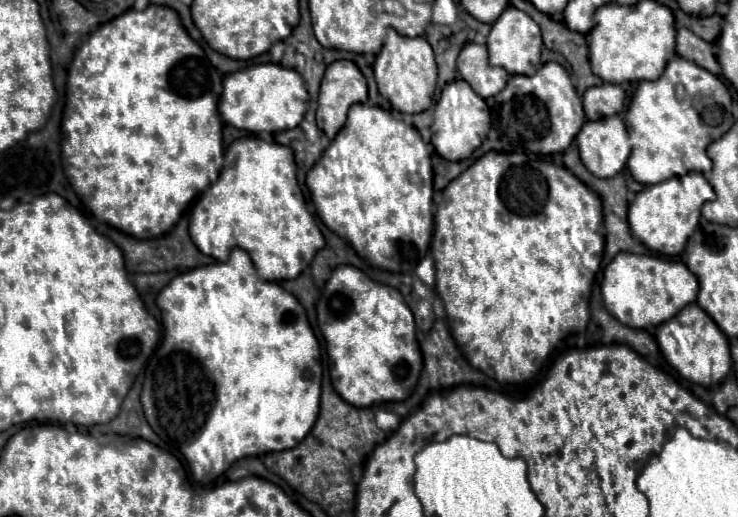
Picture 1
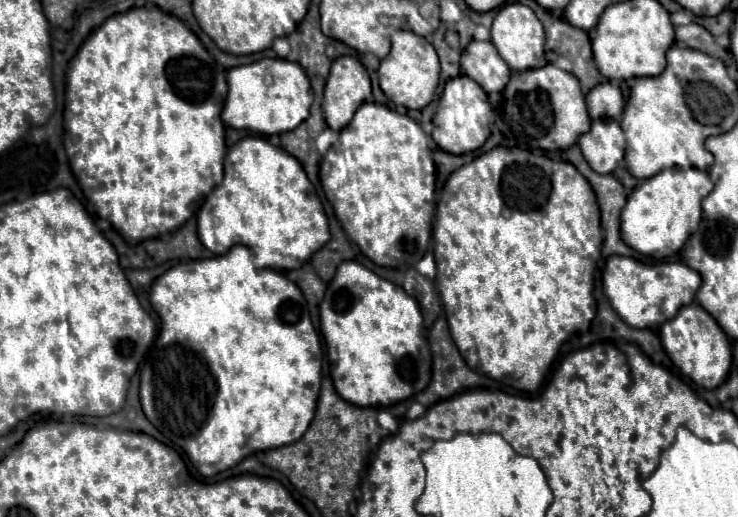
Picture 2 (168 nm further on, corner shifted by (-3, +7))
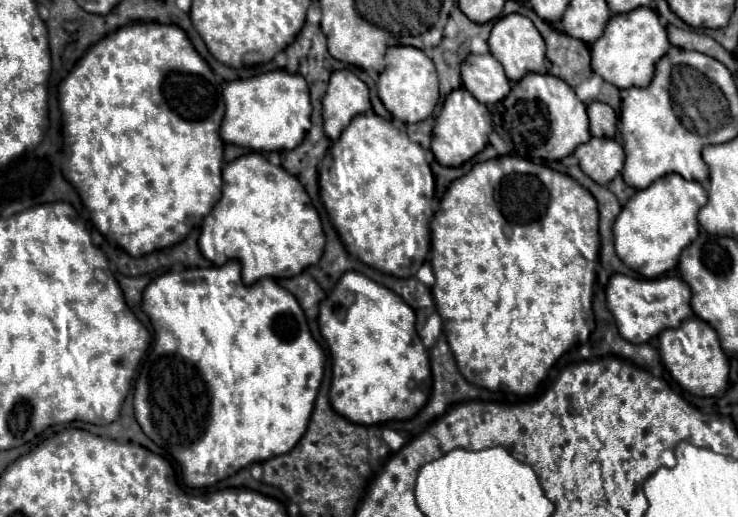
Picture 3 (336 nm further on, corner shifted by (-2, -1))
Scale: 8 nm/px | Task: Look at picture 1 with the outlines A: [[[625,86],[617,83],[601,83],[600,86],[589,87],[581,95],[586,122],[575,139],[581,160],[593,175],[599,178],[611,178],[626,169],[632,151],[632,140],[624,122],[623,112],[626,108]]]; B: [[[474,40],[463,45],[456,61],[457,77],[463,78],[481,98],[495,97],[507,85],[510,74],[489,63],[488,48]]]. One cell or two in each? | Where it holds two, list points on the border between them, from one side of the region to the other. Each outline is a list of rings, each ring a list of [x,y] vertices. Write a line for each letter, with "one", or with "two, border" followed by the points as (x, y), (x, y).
A: two, border (622, 114), (608, 115), (586, 121)
B: one

